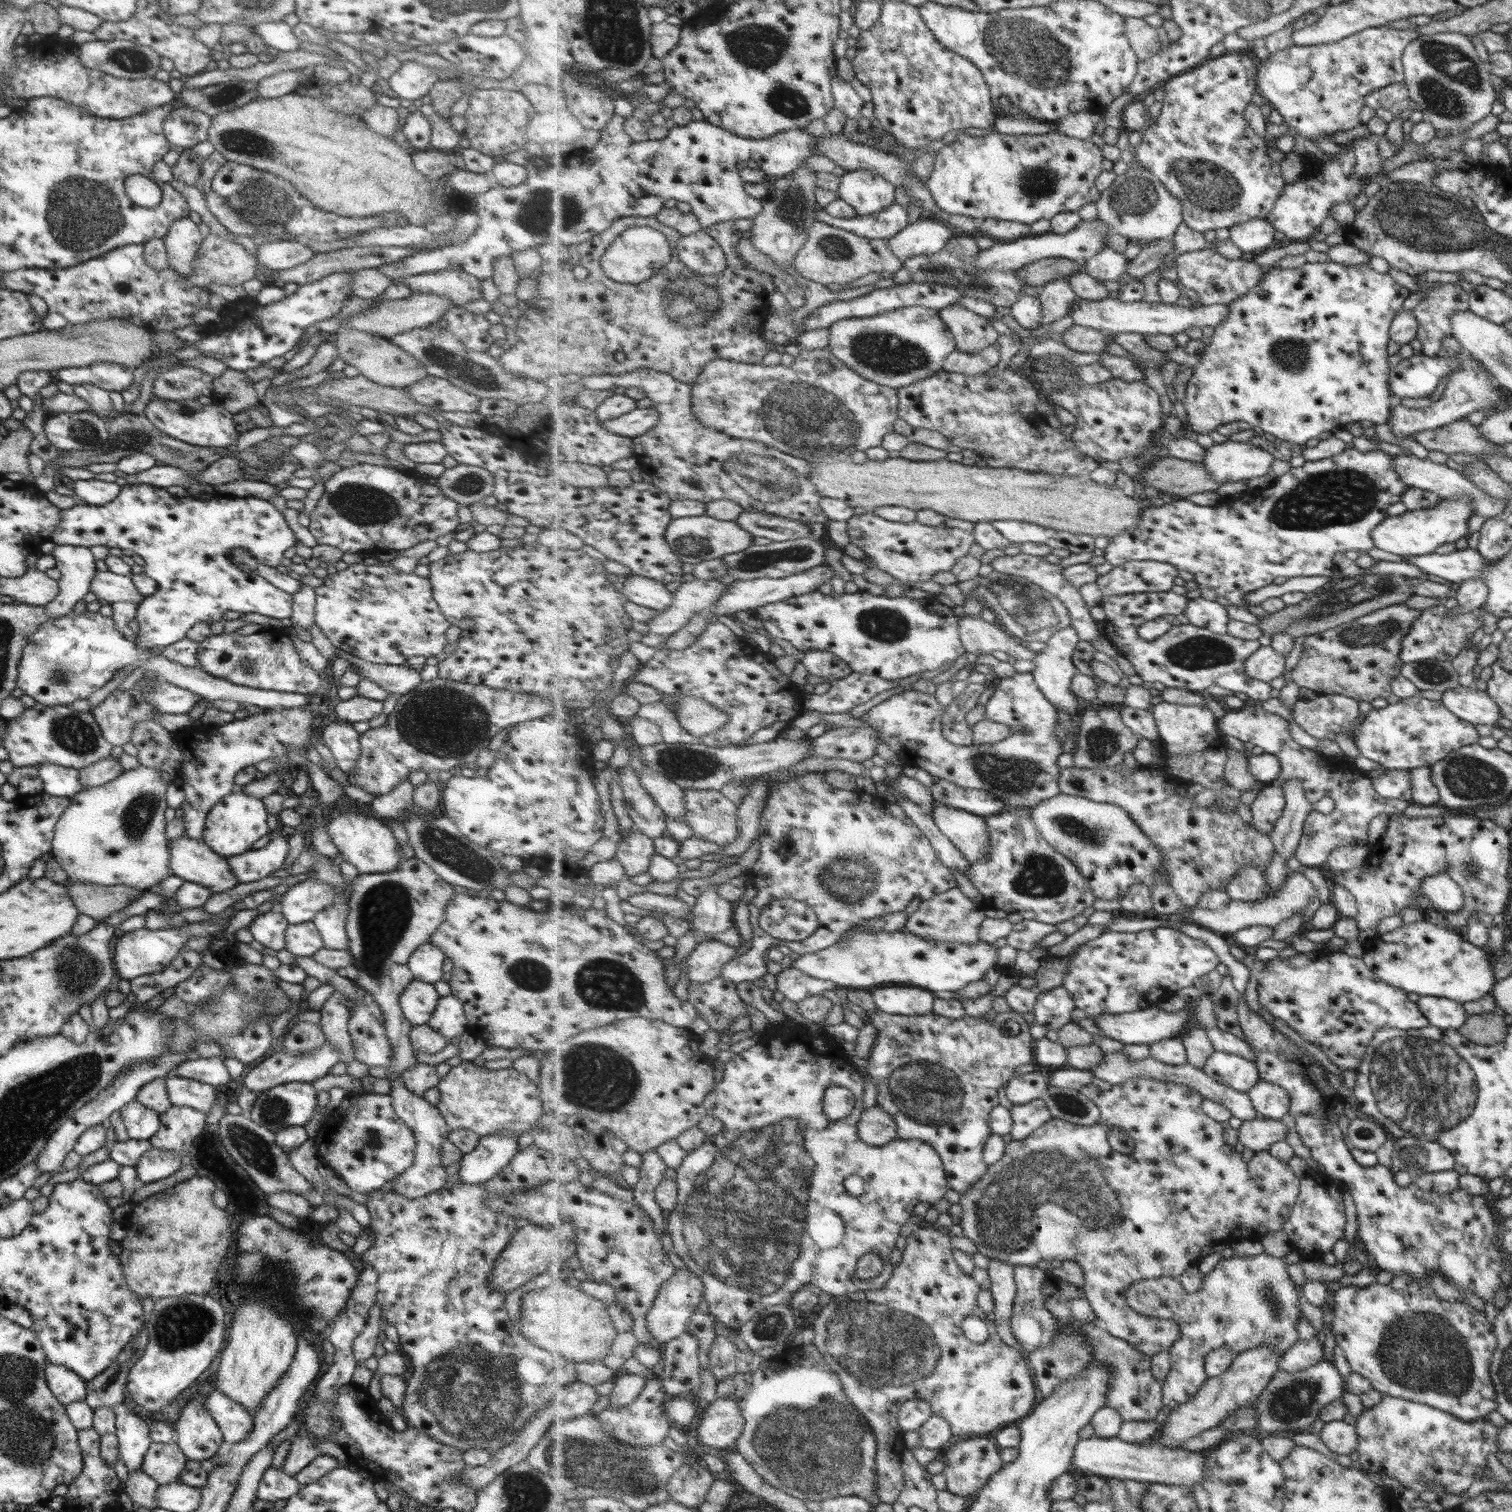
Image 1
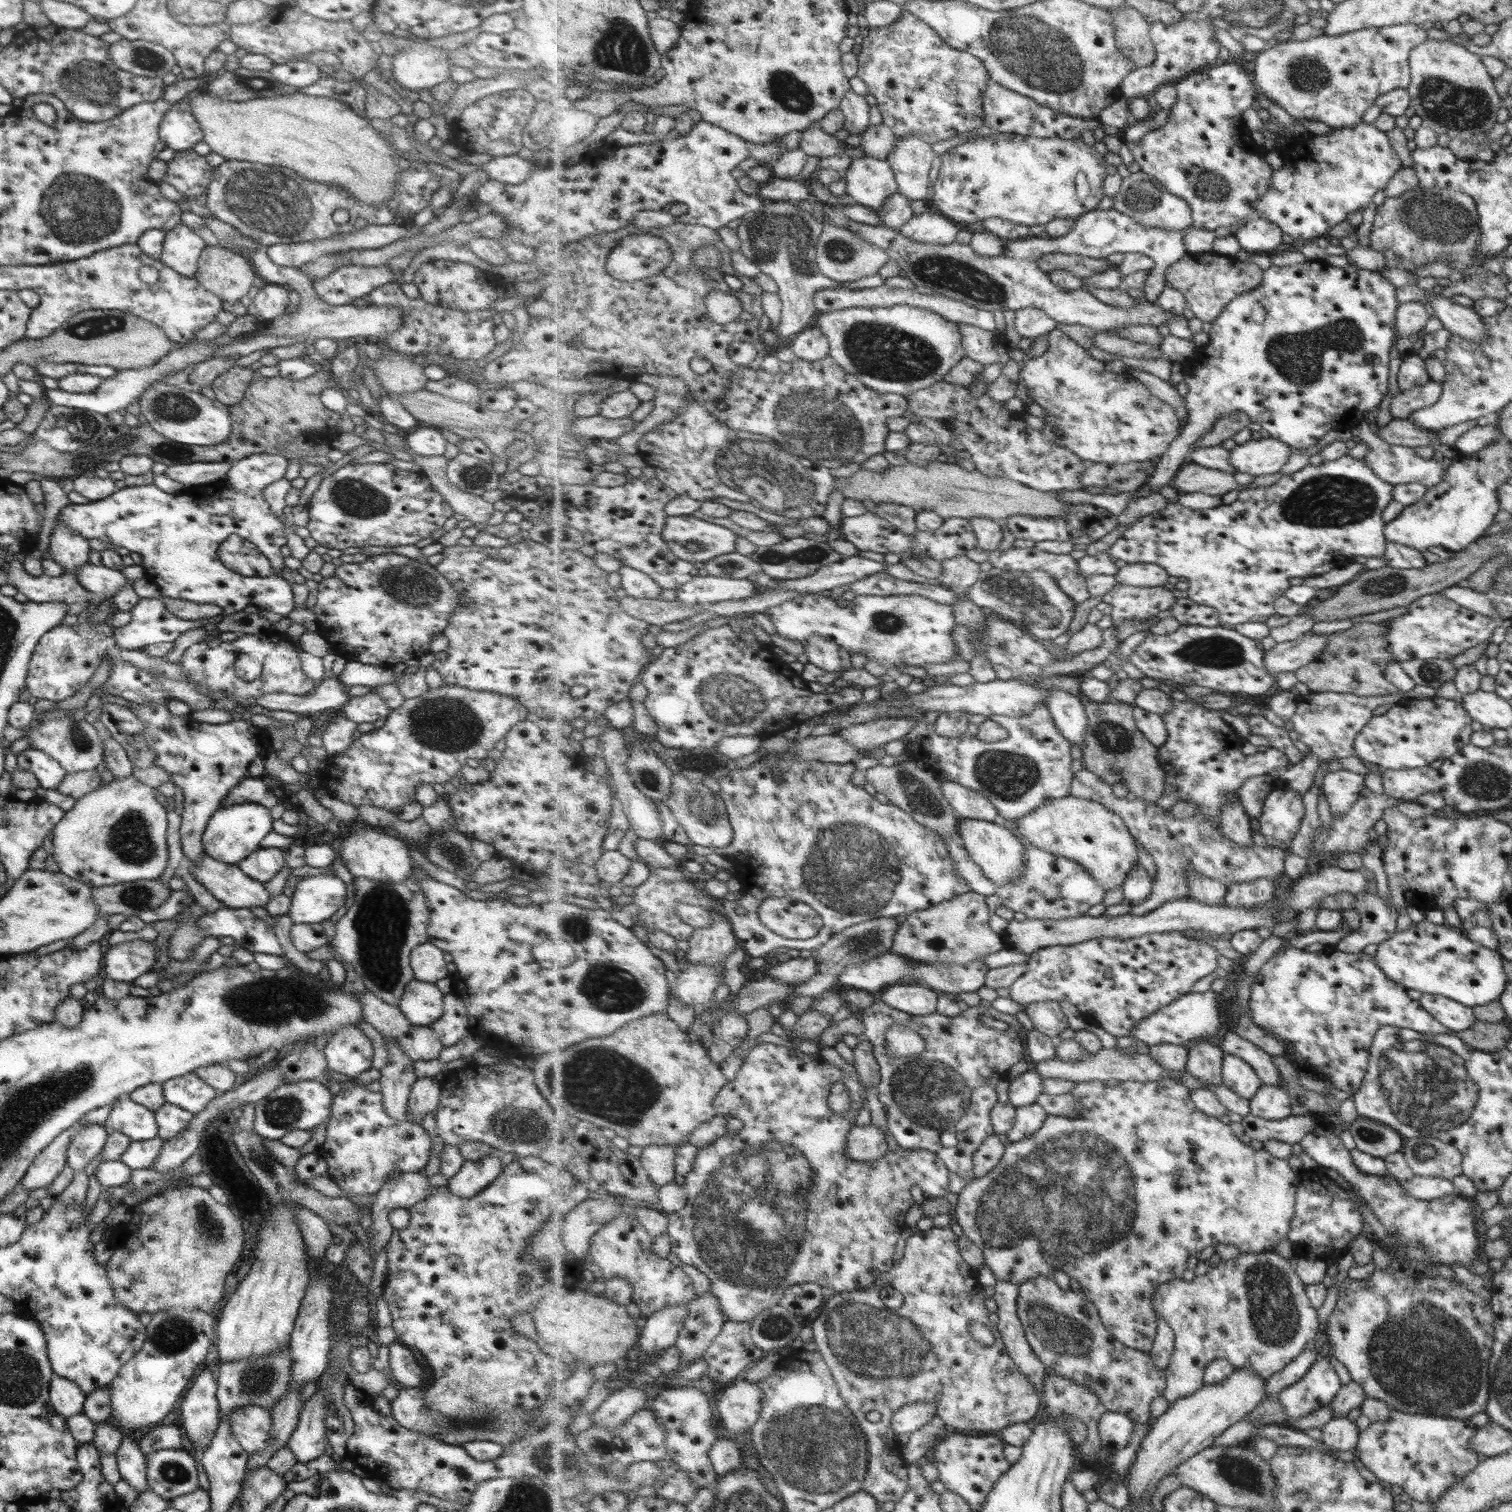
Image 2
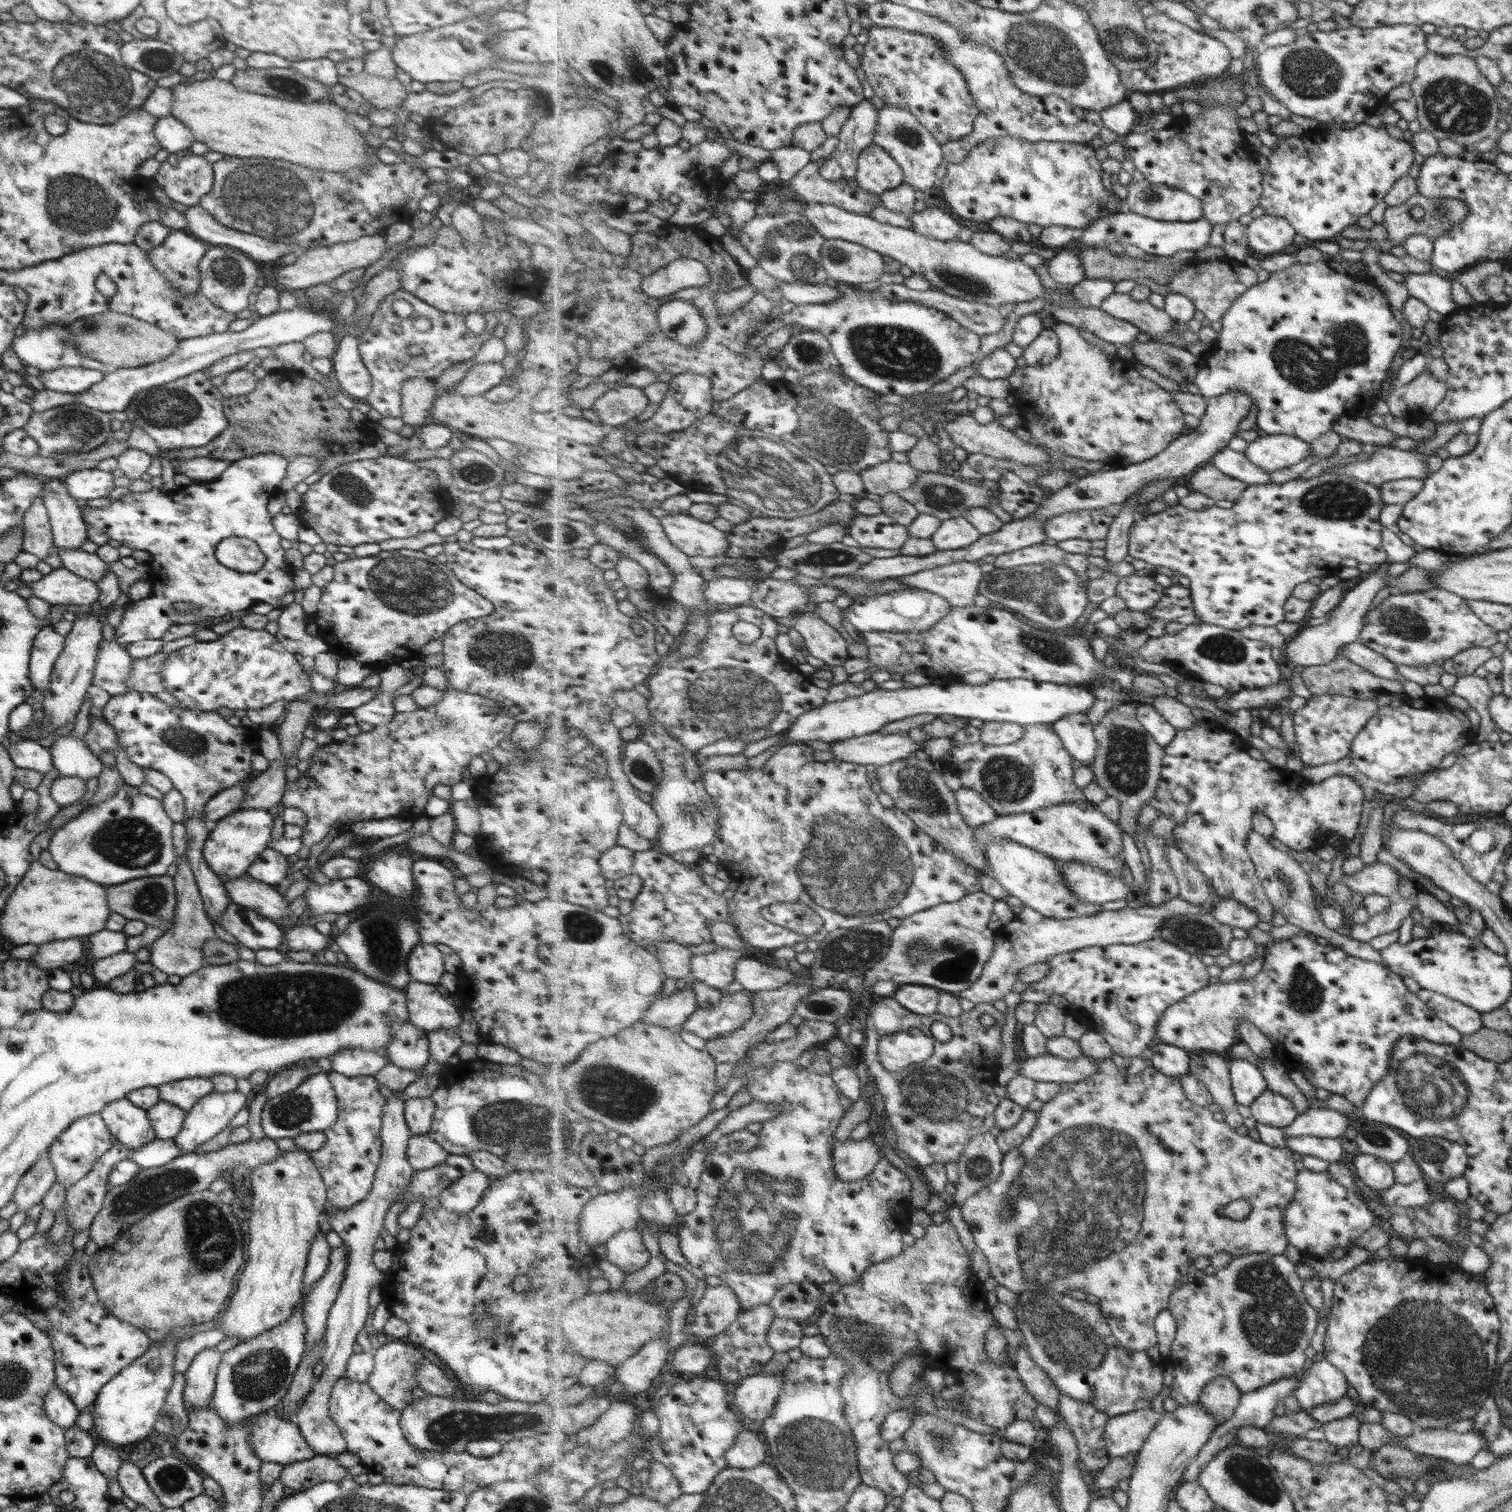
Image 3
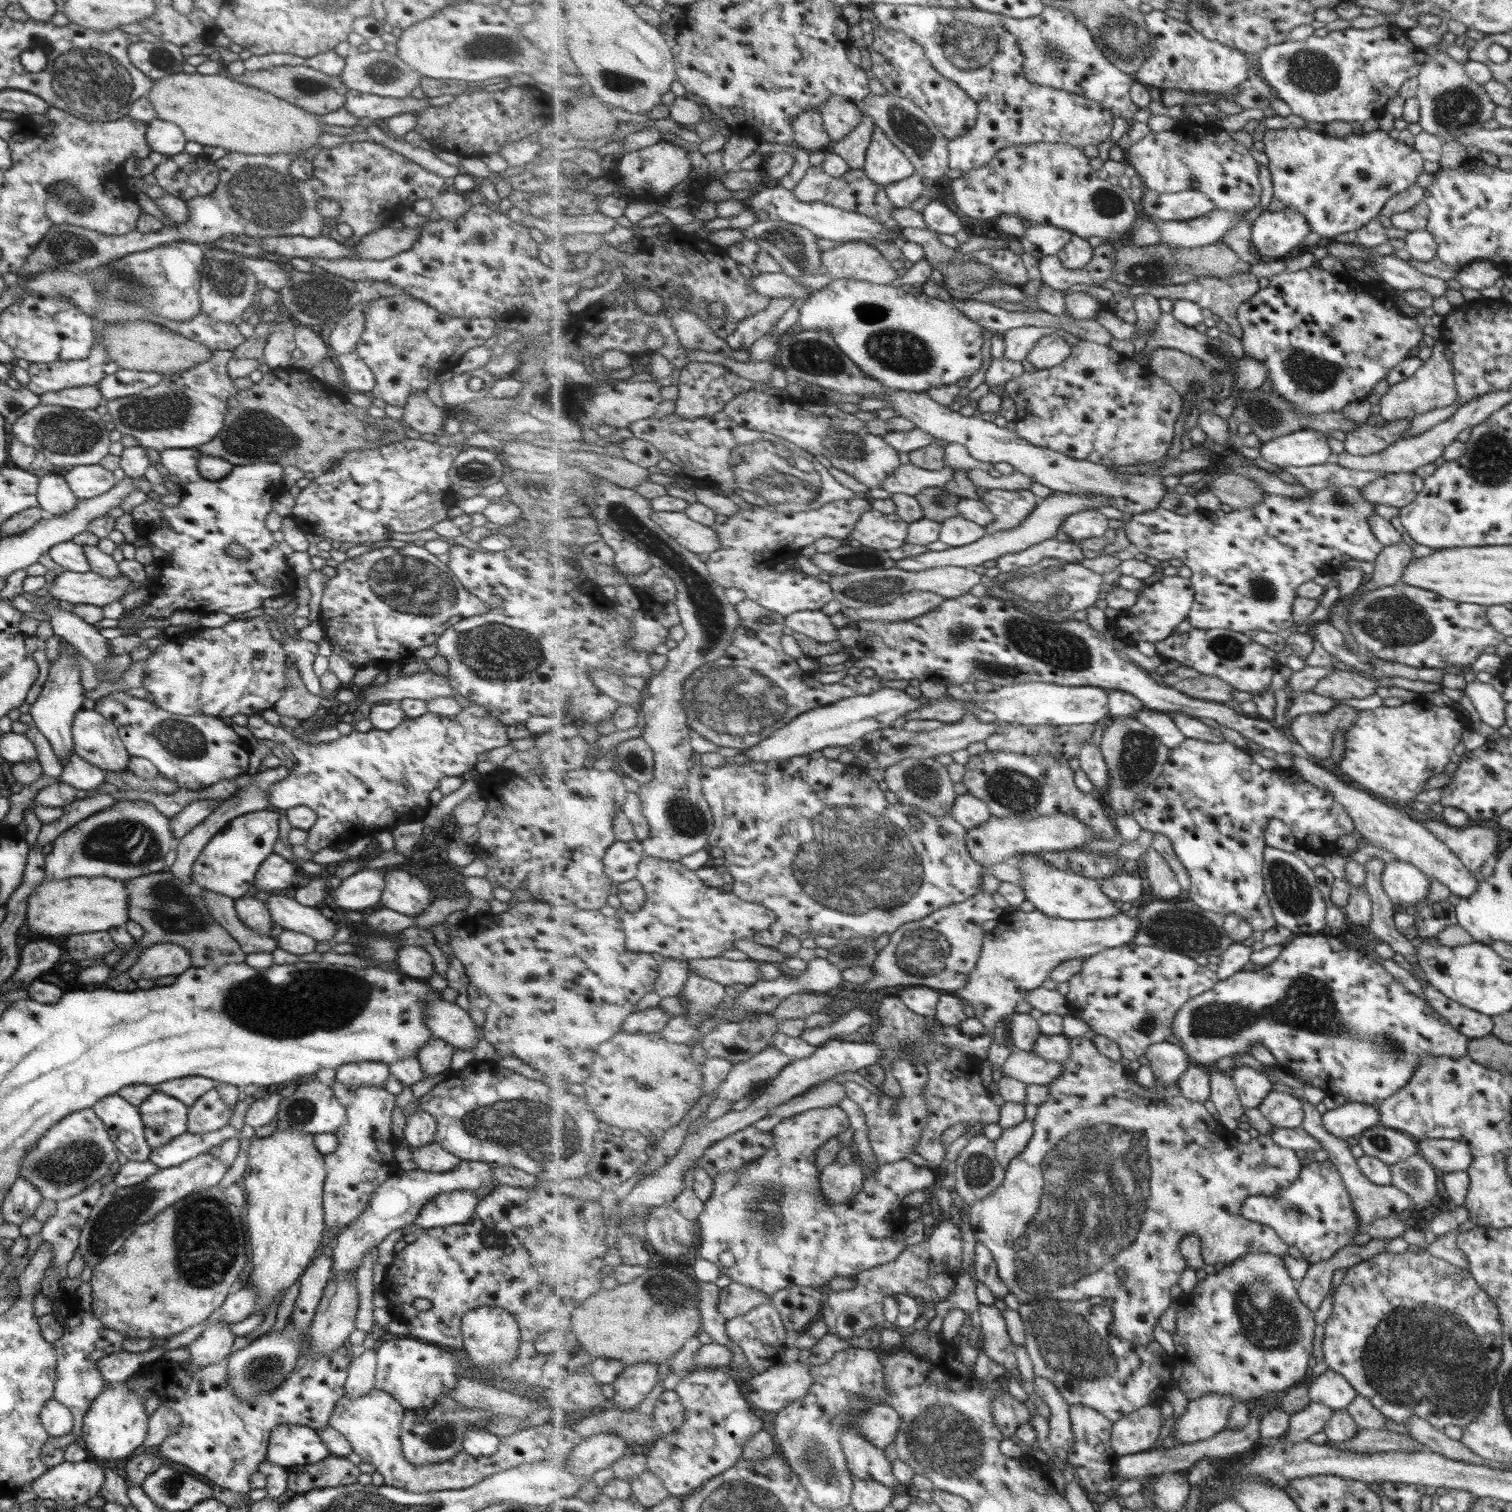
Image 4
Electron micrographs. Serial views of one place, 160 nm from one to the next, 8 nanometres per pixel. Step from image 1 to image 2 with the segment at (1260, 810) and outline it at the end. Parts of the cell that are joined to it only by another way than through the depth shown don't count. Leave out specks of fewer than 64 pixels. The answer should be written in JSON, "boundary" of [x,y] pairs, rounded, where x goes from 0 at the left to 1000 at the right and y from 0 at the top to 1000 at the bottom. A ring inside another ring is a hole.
{"boundary":[[[777,460],[776,469],[772,472],[769,472],[771,481],[772,483],[772,489],[771,493],[766,495],[767,505],[772,512],[771,521],[772,526],[778,526],[780,530],[792,531],[794,534],[792,538],[799,540],[802,544],[806,547],[808,544],[809,532],[812,531],[813,527],[819,527],[822,516],[829,513],[841,513],[845,513],[846,509],[851,509],[853,503],[847,496],[839,494],[837,497],[825,500],[822,499],[822,489],[819,488],[815,481],[808,475],[808,470],[801,470],[791,464],[791,463],[783,462],[782,460]],[[844,522],[837,528],[835,537],[831,541],[833,552],[839,560],[853,562],[863,541],[862,528],[855,522]]]}

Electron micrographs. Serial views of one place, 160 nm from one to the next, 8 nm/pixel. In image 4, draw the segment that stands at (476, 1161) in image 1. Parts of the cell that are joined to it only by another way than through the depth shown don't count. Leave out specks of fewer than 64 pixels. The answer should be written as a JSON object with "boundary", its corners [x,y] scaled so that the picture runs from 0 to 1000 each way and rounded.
{"boundary":[[[310,787],[290,790],[280,796],[272,810],[280,813],[311,808],[315,795],[313,788]]]}

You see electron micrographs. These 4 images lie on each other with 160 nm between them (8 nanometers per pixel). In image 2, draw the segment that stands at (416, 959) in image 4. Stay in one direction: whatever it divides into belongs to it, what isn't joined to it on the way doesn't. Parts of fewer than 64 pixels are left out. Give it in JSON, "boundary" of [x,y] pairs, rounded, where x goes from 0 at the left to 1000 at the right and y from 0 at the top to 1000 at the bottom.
{"boundary":[[[284,623],[274,626],[271,632],[273,647],[277,649],[289,649],[290,647],[298,646],[294,640],[292,628]]]}

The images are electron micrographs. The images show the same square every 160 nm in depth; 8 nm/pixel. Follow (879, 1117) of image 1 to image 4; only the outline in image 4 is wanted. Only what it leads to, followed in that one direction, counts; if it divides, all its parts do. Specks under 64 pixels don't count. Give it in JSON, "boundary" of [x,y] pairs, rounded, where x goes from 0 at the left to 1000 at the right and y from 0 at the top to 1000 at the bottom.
{"boundary":[[[548,770],[542,776],[542,788],[552,796],[560,796],[572,786],[574,774],[568,770]]]}

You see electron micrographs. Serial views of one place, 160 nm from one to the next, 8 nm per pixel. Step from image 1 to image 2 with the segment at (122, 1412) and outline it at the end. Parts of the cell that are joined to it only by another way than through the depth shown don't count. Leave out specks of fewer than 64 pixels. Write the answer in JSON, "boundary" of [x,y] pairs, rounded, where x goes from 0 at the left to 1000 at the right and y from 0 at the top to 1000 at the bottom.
{"boundary":[[[81,948],[79,958],[75,962],[77,964],[79,976],[85,983],[90,987],[97,985],[97,981],[97,962],[91,957],[91,955]]]}

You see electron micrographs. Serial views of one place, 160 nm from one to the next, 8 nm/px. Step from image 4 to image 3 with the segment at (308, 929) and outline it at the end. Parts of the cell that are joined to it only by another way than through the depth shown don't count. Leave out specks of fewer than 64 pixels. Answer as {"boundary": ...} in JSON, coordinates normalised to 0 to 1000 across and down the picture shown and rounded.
{"boundary":[[[162,578],[158,581],[147,583],[147,585],[153,595],[153,597],[167,601],[179,610],[190,608],[192,602],[187,592],[181,589],[181,586],[169,583]]]}

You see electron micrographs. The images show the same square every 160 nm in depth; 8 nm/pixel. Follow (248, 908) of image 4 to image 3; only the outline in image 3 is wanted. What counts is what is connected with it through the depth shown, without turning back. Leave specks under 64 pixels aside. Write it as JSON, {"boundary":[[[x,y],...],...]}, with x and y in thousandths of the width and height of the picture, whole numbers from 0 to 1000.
{"boundary":[[[151,597],[144,611],[153,618],[165,628],[182,628],[188,619],[188,614],[167,601]]]}

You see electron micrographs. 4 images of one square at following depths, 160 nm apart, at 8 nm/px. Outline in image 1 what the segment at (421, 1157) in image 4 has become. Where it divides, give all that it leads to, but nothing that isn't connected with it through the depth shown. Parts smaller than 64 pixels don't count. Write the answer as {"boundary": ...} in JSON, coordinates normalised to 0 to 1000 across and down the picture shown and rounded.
{"boundary":[[[229,724],[228,729],[229,733],[225,733],[224,745],[214,742],[209,763],[213,769],[226,778],[231,787],[242,790],[251,787],[255,782],[259,782],[272,771],[274,753],[272,747],[260,735],[257,724]]]}

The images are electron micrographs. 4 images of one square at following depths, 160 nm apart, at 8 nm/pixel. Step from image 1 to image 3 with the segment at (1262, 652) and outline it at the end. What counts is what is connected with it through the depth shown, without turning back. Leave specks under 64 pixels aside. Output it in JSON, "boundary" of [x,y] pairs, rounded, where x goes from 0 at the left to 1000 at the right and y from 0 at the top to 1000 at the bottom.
{"boundary":[[[917,371],[910,373],[908,378],[901,382],[897,387],[891,388],[887,395],[887,397],[878,407],[878,411],[871,414],[864,414],[858,422],[853,423],[852,429],[849,431],[851,442],[859,440],[862,441],[874,440],[880,439],[884,433],[888,429],[889,426],[892,426],[899,423],[899,415],[901,415],[900,409],[905,403],[907,397],[909,393],[915,388],[915,381],[917,381]]]}

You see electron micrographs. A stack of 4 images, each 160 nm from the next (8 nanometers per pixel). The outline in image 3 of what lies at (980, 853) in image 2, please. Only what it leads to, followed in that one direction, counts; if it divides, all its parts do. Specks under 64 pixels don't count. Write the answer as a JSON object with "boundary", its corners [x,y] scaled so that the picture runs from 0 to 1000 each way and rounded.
{"boundary":[[[656,556],[652,559],[651,566],[655,578],[668,591],[675,595],[677,599],[687,603],[690,606],[703,608],[722,606],[728,603],[728,599],[726,598],[714,596],[714,594],[705,585],[705,582],[702,579],[702,575],[699,575],[697,568],[690,563],[670,556]]]}

